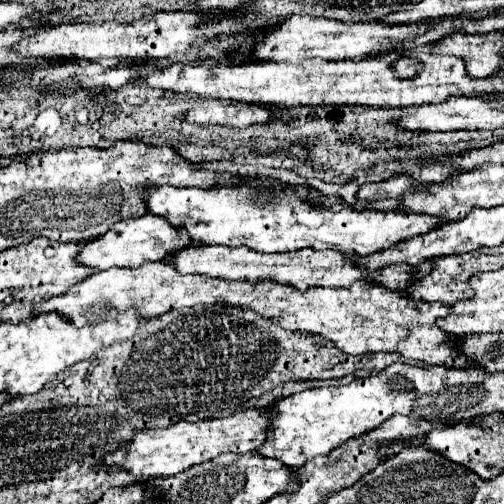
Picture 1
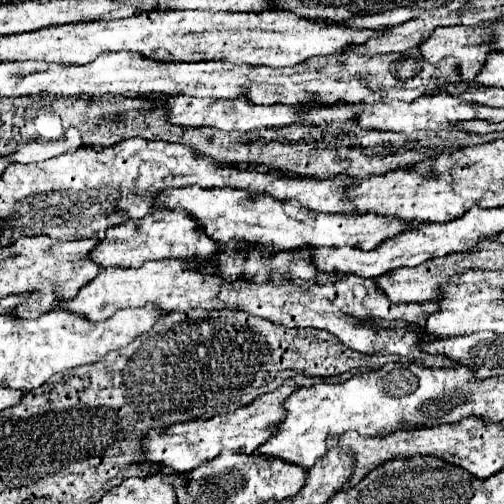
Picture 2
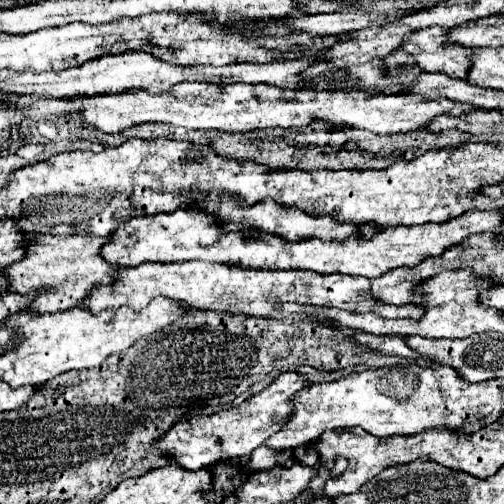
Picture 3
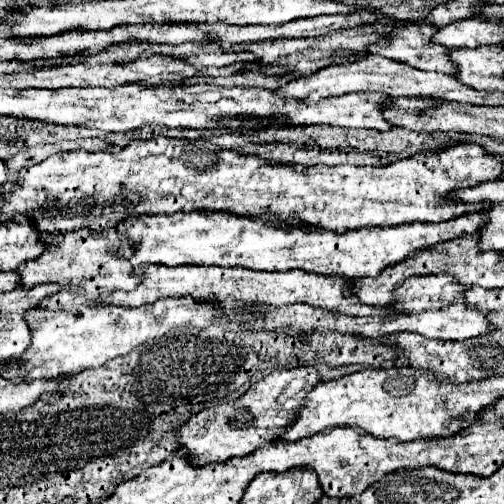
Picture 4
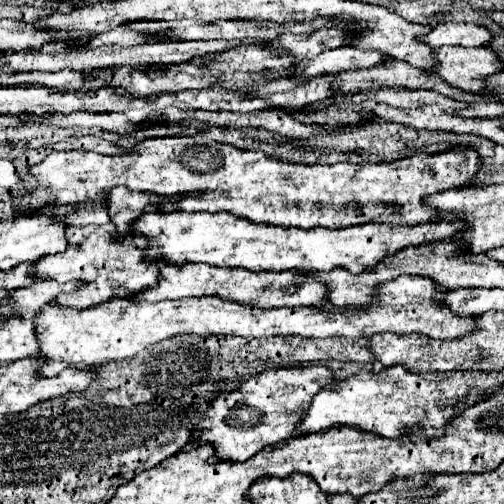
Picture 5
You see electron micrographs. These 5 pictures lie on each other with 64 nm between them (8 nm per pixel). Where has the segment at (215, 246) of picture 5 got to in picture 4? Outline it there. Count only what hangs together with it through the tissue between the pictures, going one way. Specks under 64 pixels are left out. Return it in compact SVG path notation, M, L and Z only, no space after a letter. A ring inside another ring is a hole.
M176 212L176 214L132 214L124 222L116 226L122 240L128 240L136 252L132 256L132 264L166 264L166 266L182 266L182 264L212 264L212 266L242 266L250 270L266 270L266 272L286 272L286 270L304 270L316 272L324 276L376 276L388 264L396 264L396 260L404 260L404 256L416 252L418 248L432 248L438 242L454 240L464 234L474 234L484 224L484 216L478 212L464 214L446 222L416 222L416 224L400 224L390 228L358 228L346 230L344 234L332 230L300 230L300 228L274 228L262 220L248 220L246 216L234 216L230 212Z

